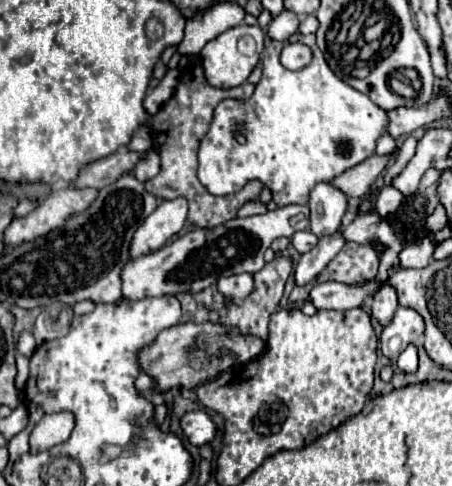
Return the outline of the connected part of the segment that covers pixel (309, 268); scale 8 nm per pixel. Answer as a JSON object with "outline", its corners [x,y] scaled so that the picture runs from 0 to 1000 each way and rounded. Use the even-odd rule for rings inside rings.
{"outline":[[[741,477],[732,486],[710,486],[706,502],[688,519],[666,523],[653,547],[653,588],[684,584],[728,543],[728,535],[750,519],[759,502],[763,494],[754,477]]]}

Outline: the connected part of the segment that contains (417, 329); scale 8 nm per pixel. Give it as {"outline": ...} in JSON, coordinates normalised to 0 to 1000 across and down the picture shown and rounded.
{"outline":[[[883,630],[869,658],[847,675],[843,687],[847,728],[874,741],[900,716],[900,708],[918,708],[931,700],[936,679],[940,679],[936,654],[918,638]]]}

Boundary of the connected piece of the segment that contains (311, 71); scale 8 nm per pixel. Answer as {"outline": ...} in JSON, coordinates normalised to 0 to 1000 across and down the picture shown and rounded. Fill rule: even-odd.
{"outline":[[[648,70],[648,86],[670,86],[692,103],[692,123],[670,144],[635,144],[617,132],[617,111],[635,86],[604,82],[577,123],[582,123],[582,156],[564,173],[560,202],[546,210],[493,206],[476,222],[476,239],[458,280],[445,288],[440,305],[440,370],[471,403],[502,403],[533,391],[555,370],[577,370],[604,395],[604,412],[613,424],[639,420],[679,420],[684,395],[706,374],[732,374],[741,362],[763,354],[768,346],[803,333],[812,321],[830,313],[830,292],[856,263],[856,235],[838,218],[830,218],[808,193],[763,173],[754,160],[737,152],[728,132],[719,128],[710,103],[701,99],[697,70]],[[533,263],[542,276],[542,296],[529,296],[515,284],[515,267]]]}

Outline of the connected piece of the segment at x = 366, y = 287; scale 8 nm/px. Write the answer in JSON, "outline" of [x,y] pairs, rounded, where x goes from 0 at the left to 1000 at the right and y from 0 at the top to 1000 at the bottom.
{"outline":[[[715,580],[715,584],[697,584],[684,617],[692,621],[692,630],[701,638],[715,634],[732,634],[732,638],[768,638],[768,634],[790,634],[799,630],[808,617],[816,617],[825,609],[825,601],[834,601],[838,580],[808,580],[808,584],[750,584],[750,580]]]}

